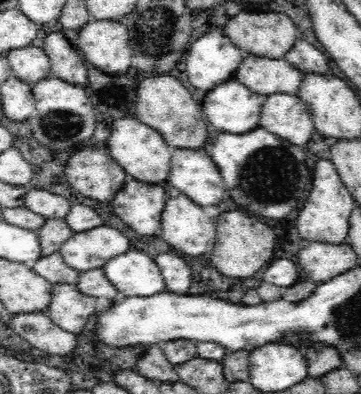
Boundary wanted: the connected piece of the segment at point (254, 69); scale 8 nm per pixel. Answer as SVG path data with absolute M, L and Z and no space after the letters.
M250 55L239 64L234 79L263 96L280 91L296 95L303 76L304 72L284 58L270 59L267 56Z

